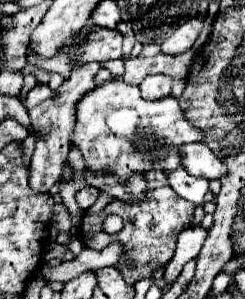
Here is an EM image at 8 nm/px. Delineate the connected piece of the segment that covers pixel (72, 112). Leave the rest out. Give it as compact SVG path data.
M90 62L90 64L72 64L72 74L70 78L56 90L56 100L44 100L38 106L34 106L28 114L30 114L30 122L32 128L36 132L42 134L42 140L36 144L34 156L32 156L32 164L30 164L30 186L34 190L40 192L48 192L62 176L62 166L66 162L68 150L70 150L70 140L74 136L76 130L76 106L82 100L84 94L88 94L90 90L96 88L94 76L100 70L98 62Z

